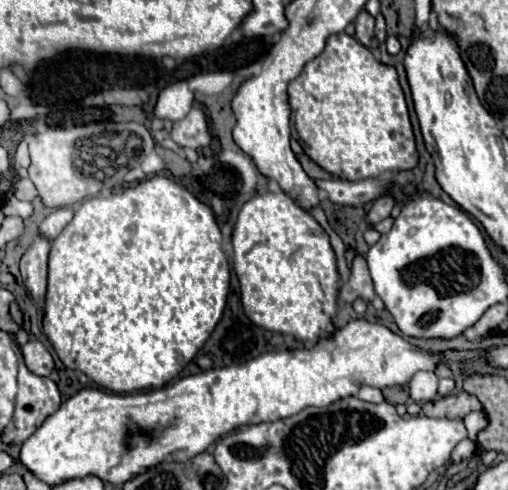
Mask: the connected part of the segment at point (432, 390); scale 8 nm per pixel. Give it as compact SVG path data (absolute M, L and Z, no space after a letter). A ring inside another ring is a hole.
M416 372L408 382L408 390L414 402L430 402L438 394L438 378L434 372Z

